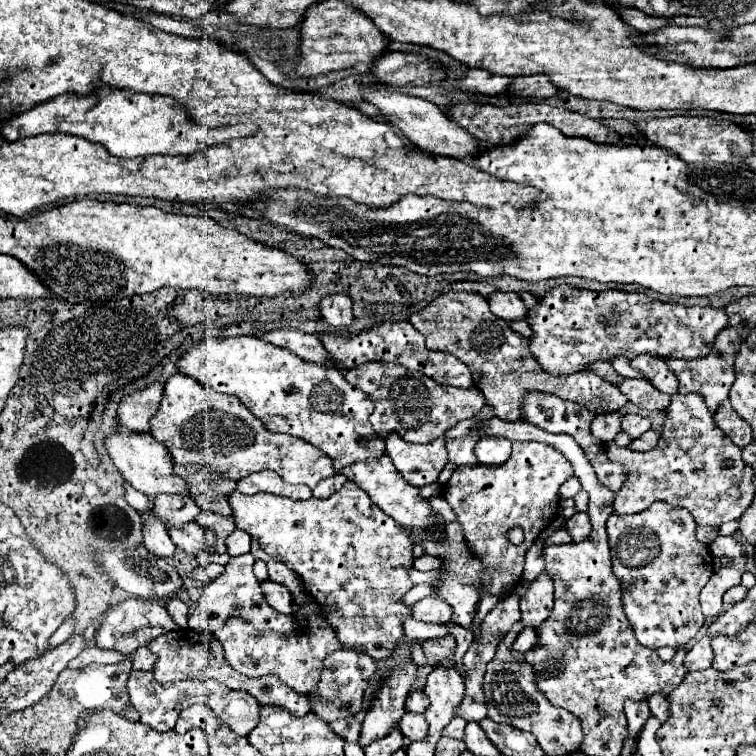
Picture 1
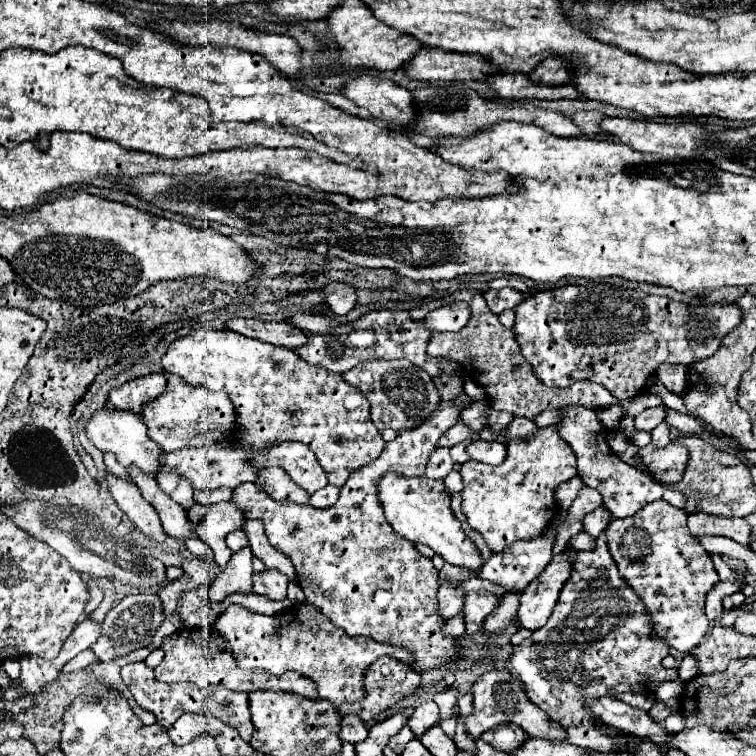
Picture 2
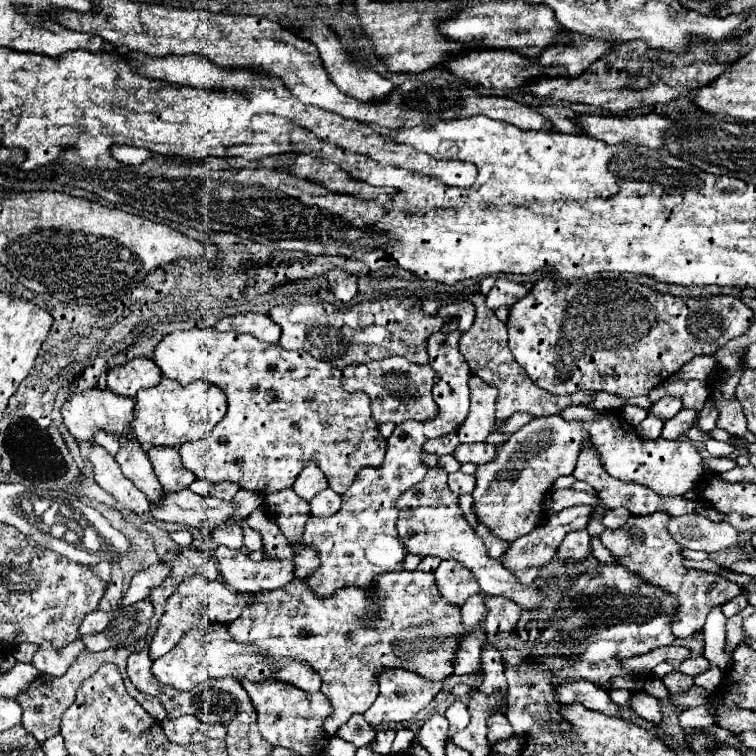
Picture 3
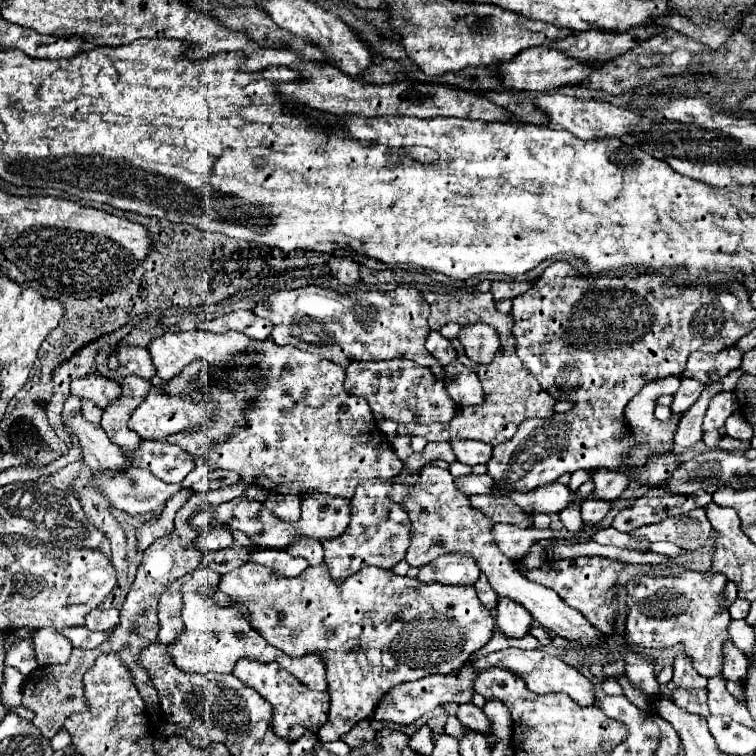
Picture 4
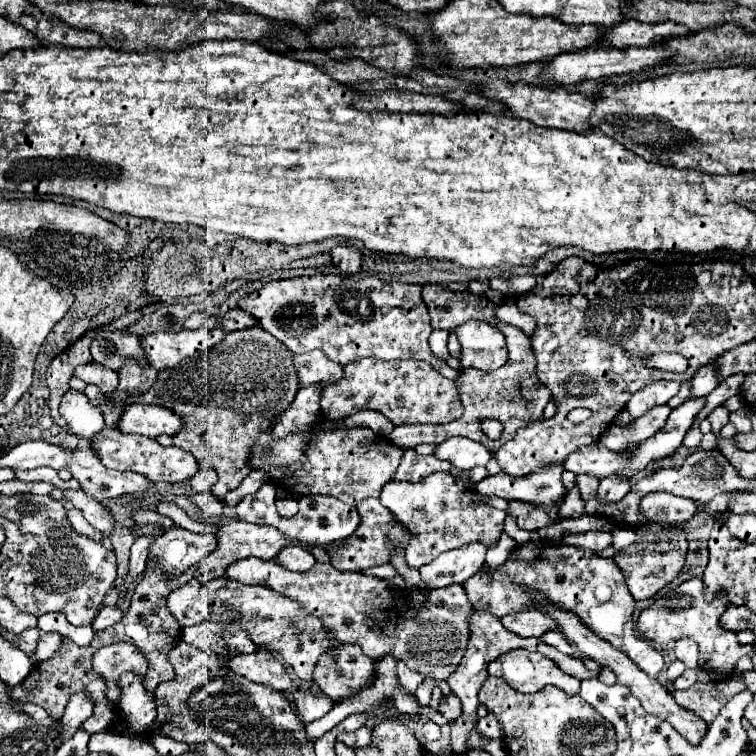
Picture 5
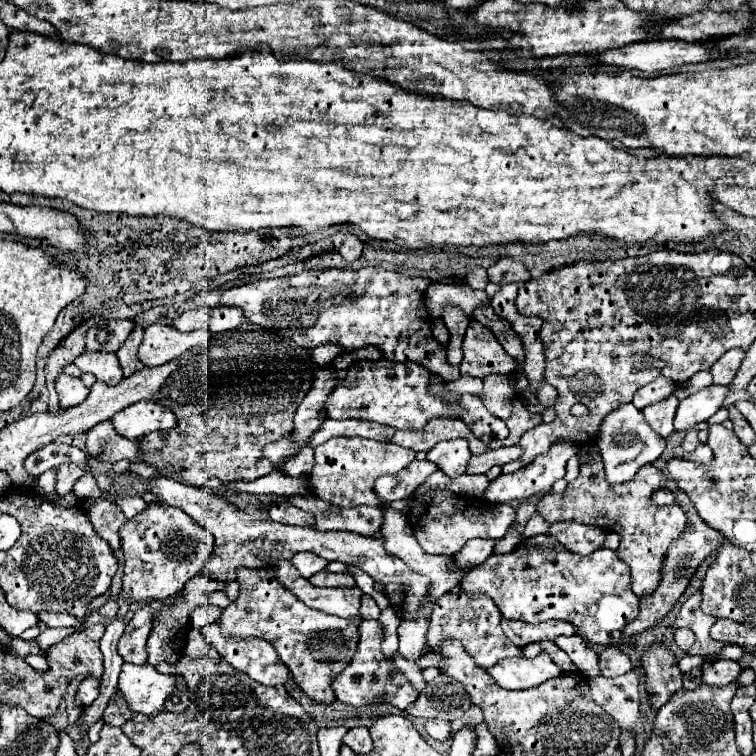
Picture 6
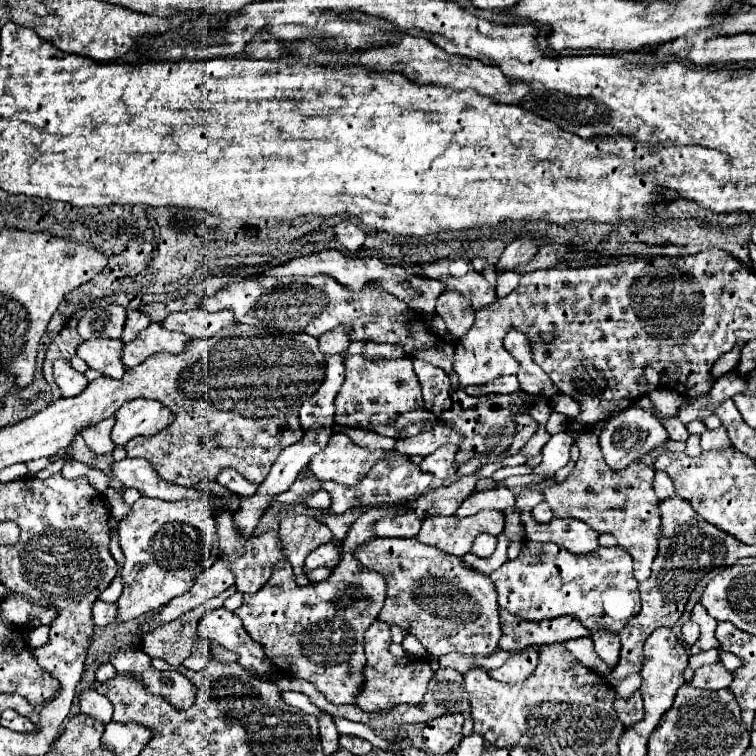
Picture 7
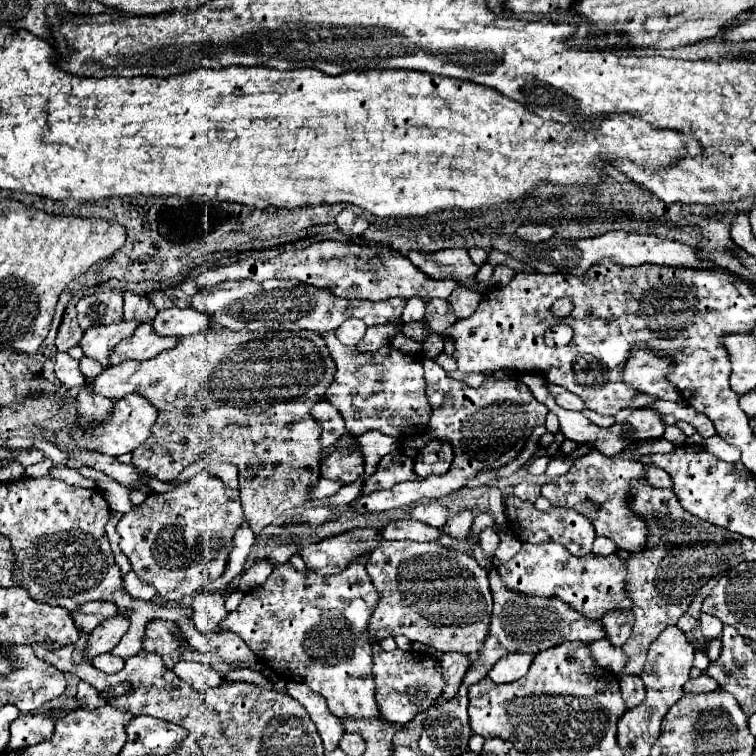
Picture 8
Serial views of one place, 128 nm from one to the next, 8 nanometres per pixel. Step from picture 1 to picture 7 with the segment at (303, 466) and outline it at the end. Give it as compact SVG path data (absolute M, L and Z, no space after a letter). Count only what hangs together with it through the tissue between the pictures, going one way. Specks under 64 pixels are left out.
M144 398L124 402L122 408L116 412L112 442L114 446L122 448L136 436L158 434L164 426L170 426L172 420L172 412L168 412L168 408L164 408L160 402Z

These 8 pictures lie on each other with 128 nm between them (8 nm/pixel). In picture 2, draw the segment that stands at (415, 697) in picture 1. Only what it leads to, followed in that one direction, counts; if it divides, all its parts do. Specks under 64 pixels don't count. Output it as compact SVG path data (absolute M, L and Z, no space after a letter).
M422 702L414 714L412 714L412 732L416 738L420 738L428 728L436 726L440 718L440 710L434 702Z

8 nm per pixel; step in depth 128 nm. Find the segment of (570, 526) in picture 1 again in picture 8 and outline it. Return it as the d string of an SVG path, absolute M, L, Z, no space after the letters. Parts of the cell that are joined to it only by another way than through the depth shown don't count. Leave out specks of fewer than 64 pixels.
M644 464L644 478L656 488L672 488L672 480L670 480L668 472L664 472L662 468L658 468L654 464Z

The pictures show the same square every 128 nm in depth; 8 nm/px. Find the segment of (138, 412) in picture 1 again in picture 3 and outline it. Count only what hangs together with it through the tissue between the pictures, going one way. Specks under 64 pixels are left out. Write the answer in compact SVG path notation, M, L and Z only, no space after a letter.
M132 358L122 366L108 370L108 388L120 396L134 398L138 390L156 386L162 380L160 368L150 358Z

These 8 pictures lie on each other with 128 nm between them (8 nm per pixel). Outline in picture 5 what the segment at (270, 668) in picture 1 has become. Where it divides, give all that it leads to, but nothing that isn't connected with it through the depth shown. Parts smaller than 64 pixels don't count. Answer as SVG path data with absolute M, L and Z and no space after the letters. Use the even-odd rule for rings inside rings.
M246 558L232 564L226 576L244 584L264 584L292 600L298 600L308 608L308 612L324 622L324 628L332 638L360 644L362 652L374 660L380 660L384 652L392 652L396 660L404 660L426 678L446 680L446 642L468 640L468 612L472 612L472 606L468 604L462 584L432 590L430 600L414 612L406 604L396 610L396 602L408 602L410 598L402 594L402 600L398 600L400 594L390 590L384 580L358 572L340 572L332 564L322 562L316 562L308 572L292 572L276 560ZM366 610L374 612L368 614Z

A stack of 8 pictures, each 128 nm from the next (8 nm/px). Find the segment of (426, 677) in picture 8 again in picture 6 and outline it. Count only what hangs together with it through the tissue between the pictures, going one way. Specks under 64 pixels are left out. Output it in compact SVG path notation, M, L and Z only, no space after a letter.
M364 620L360 626L360 644L358 644L352 664L348 664L348 668L344 668L344 672L332 682L336 698L342 704L362 708L362 706L384 702L384 704L396 706L400 710L406 710L418 698L418 692L412 688L412 684L406 680L406 676L384 656L384 652L380 648L382 640L384 640L382 622Z

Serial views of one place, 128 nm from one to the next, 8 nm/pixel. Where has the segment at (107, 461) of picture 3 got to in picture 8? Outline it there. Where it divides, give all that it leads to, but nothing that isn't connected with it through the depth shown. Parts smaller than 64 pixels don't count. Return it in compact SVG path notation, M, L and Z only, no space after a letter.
M64 352L56 356L56 376L66 390L74 390L74 388L80 388L80 384L84 384L84 376L78 368L78 360L70 358Z

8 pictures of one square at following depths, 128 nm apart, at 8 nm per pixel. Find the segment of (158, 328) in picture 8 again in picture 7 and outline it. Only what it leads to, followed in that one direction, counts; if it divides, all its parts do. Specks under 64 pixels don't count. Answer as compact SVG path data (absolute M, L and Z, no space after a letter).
M194 308L188 312L172 312L160 326L166 330L178 330L188 338L210 338L214 332L232 326L232 312L204 312L204 308Z

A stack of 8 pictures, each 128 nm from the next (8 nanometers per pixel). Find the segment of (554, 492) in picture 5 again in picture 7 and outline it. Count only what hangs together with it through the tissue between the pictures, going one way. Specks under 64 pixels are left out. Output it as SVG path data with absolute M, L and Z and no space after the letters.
M566 432L554 434L550 438L550 442L544 446L542 450L542 464L538 464L534 468L536 474L544 474L544 476L554 476L562 466L568 464L570 460L570 446L572 446L574 438Z

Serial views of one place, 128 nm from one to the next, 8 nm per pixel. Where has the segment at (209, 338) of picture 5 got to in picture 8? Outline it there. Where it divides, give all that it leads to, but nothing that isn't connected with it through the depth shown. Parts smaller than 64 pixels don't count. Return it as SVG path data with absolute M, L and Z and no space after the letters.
M140 324L132 336L118 342L112 350L108 364L120 364L124 360L150 360L176 344L172 336L156 336L150 324Z

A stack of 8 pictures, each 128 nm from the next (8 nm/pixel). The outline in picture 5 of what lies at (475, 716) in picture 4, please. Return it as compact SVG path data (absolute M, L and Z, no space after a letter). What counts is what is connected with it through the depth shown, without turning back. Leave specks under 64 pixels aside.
M452 692L444 694L442 700L440 700L440 704L438 704L438 712L440 712L442 716L446 716L448 720L456 720L456 718L462 714L462 710L460 710L460 700L456 698L456 694L452 694Z

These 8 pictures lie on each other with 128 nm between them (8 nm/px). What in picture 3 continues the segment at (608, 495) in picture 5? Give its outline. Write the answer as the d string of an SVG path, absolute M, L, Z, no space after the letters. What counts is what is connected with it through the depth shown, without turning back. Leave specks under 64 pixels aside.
M572 506L572 508L566 508L564 512L548 514L548 516L544 518L544 522L538 524L538 528L534 528L534 530L532 530L530 534L526 534L526 536L520 536L518 540L514 540L514 542L510 544L508 552L502 556L502 564L508 566L508 570L512 570L512 572L546 566L546 564L554 558L554 554L556 554L560 542L564 540L564 536L566 536L570 530L582 530L582 528L586 528L586 526L590 524L590 520L592 520L592 514L594 514L594 508L592 508L592 506Z

